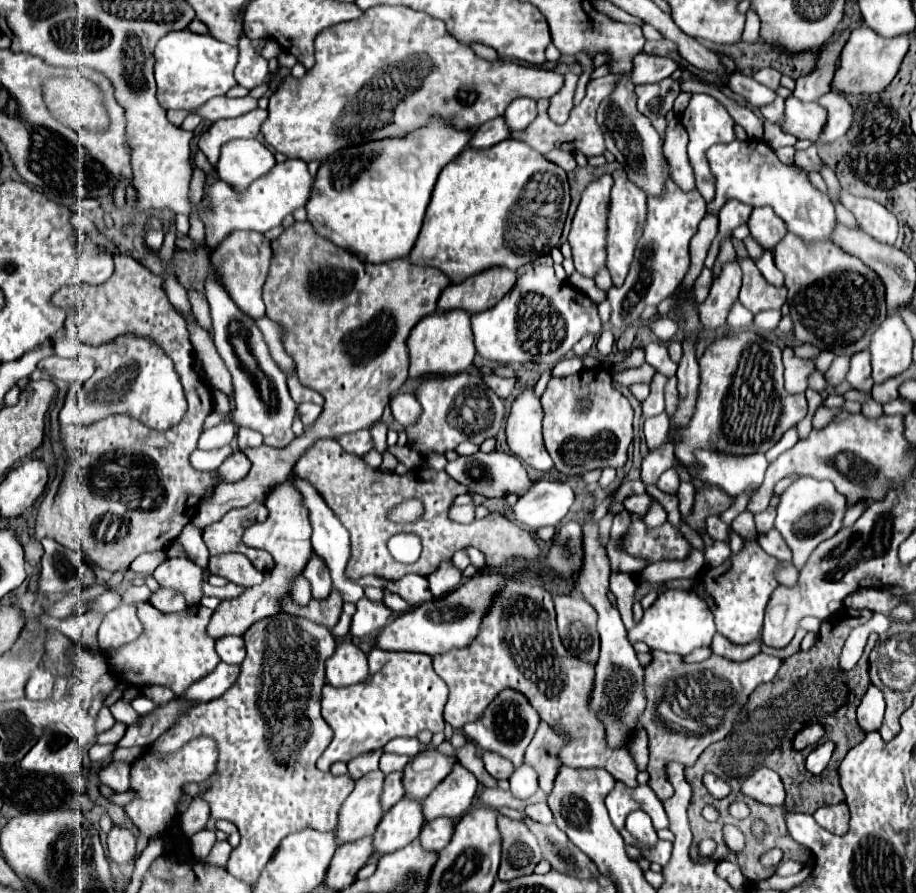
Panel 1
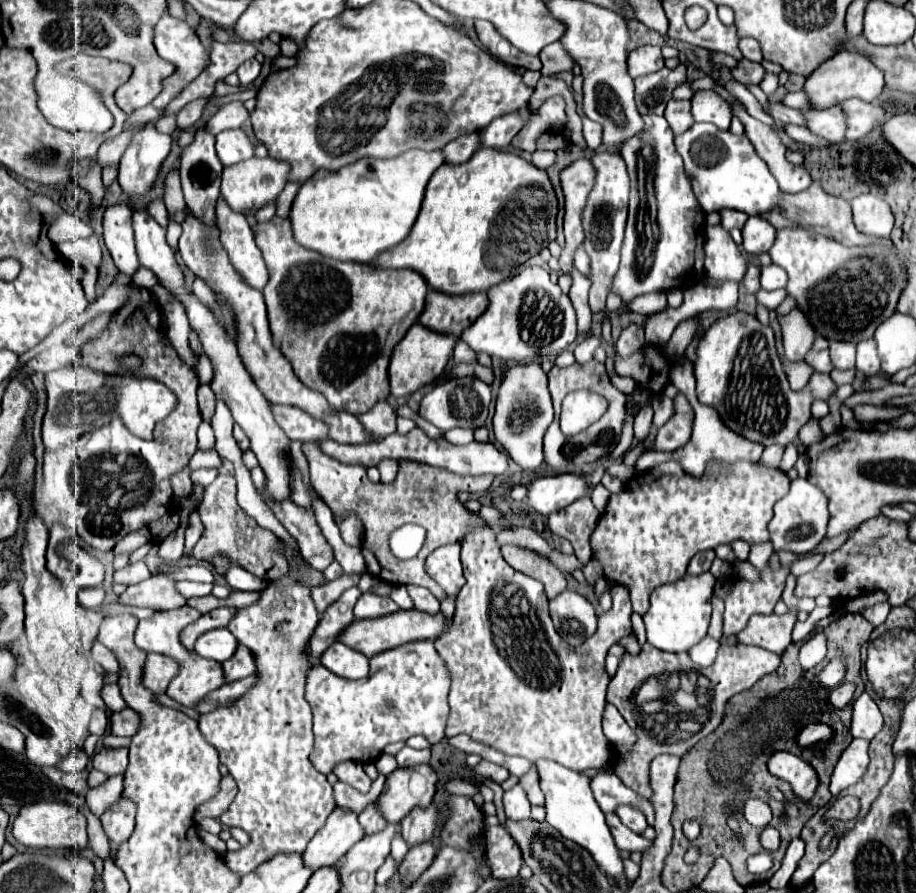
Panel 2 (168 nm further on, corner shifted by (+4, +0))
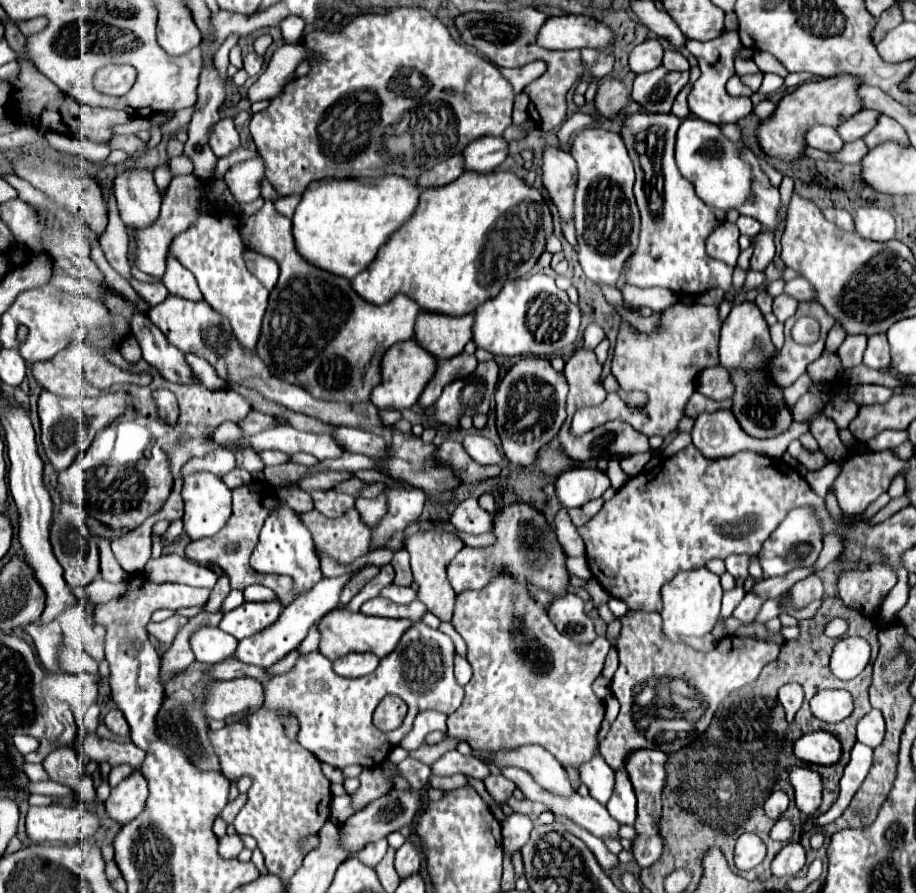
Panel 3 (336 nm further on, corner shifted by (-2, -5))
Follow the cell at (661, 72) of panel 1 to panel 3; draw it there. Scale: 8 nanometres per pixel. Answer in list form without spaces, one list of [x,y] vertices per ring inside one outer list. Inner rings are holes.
[[[646,40],[630,52],[630,70],[634,74],[650,72],[662,64],[662,54],[664,50],[658,40]]]

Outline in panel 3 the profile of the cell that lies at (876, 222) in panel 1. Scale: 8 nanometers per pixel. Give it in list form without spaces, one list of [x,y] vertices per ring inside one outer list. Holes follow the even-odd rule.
[[[864,206],[854,212],[854,226],[862,238],[876,242],[888,242],[896,232],[894,216],[888,210],[872,206]]]

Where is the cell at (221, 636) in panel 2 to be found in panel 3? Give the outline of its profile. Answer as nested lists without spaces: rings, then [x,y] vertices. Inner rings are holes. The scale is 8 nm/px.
[[[200,628],[200,632],[192,634],[192,650],[198,662],[216,664],[230,656],[234,656],[238,648],[238,640],[232,634],[220,628]]]

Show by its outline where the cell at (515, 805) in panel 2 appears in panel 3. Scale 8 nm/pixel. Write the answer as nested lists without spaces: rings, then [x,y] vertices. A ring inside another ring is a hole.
[[[512,812],[502,822],[502,846],[504,846],[504,850],[508,850],[508,854],[512,854],[514,850],[520,850],[528,842],[532,826],[534,824],[532,824],[530,816],[520,814],[520,812]]]

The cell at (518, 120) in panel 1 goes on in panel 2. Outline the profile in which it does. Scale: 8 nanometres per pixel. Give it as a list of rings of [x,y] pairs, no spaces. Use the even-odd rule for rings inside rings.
[[[516,111],[494,119],[488,127],[484,127],[478,133],[482,137],[482,147],[492,147],[492,149],[508,147],[512,137],[522,129],[522,125],[524,125],[524,121],[520,119],[520,115]]]

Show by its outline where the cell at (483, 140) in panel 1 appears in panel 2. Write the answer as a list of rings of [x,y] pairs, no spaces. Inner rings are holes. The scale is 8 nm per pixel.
[[[470,133],[470,135],[462,135],[454,141],[450,141],[442,153],[444,153],[444,163],[466,163],[470,159],[470,155],[474,155],[474,151],[478,151],[480,147],[480,139],[478,133]]]

